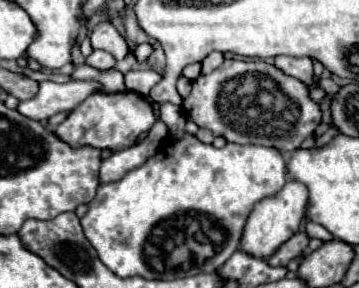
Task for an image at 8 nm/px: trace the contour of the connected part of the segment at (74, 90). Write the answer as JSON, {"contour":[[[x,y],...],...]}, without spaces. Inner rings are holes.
{"contour":[[[46,80],[40,86],[40,92],[32,100],[18,104],[18,112],[32,120],[49,119],[59,112],[76,108],[90,94],[104,92],[104,86],[94,80],[70,80],[65,83]]]}

